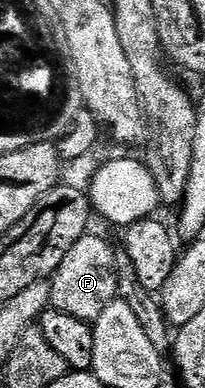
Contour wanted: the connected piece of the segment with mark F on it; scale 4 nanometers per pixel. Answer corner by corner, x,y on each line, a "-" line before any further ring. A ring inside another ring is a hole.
86,232
83,237
69,249
67,256
59,264
59,268
51,275
51,306
52,309
62,310
76,318
82,318
84,322
94,323
107,308
109,302
117,298
115,260
113,259
114,247
109,246
105,238
100,238
94,232

